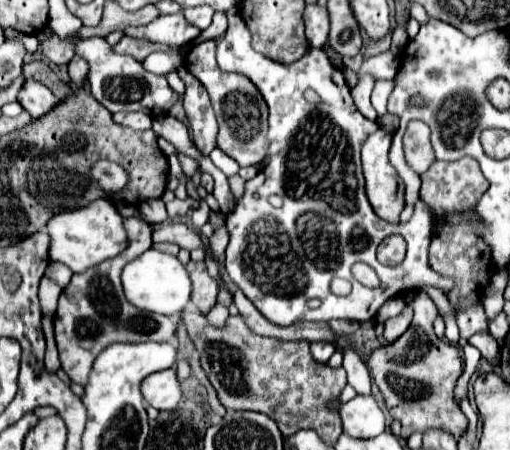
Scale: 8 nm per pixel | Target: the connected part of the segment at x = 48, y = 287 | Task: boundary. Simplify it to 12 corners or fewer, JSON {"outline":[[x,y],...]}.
{"outline":[[43,278],[39,286],[41,310],[53,318],[61,286]]}

